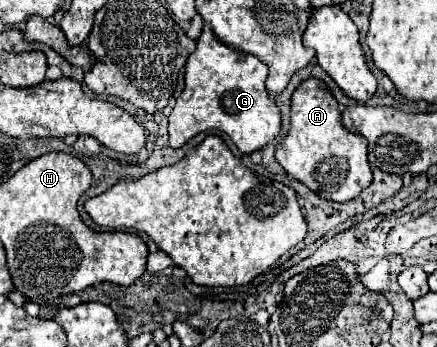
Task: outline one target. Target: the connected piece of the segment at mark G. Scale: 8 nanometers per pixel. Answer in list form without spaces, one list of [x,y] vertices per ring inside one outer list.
[[[205,24],[197,50],[185,66],[185,89],[169,116],[169,146],[181,148],[189,138],[205,130],[221,130],[231,136],[239,152],[251,154],[265,148],[281,132],[281,112],[265,90],[267,66],[255,58],[219,42]]]

